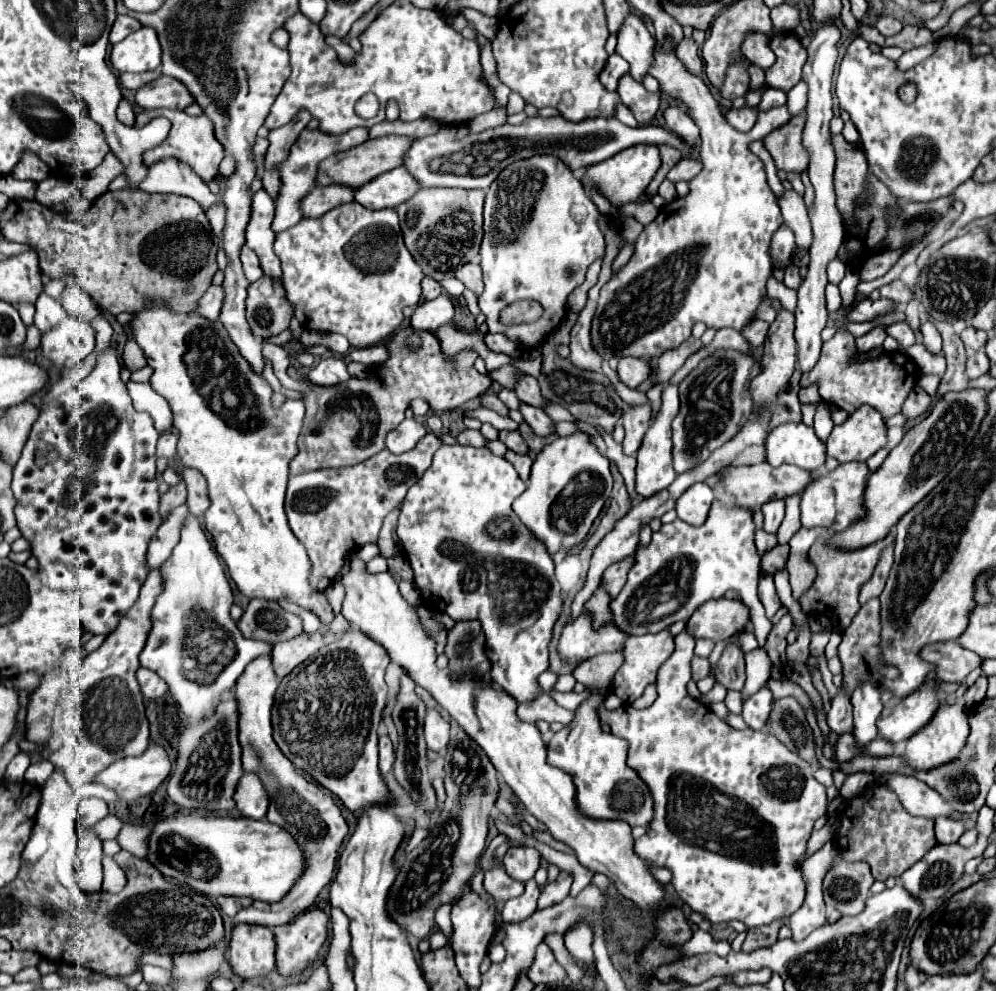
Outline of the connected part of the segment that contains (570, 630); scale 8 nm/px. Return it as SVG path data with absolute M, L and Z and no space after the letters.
M581 614L577 622L571 622L563 628L559 640L559 656L561 660L575 668L591 656L603 652L621 652L627 636L615 624L603 624L593 628L593 616Z

